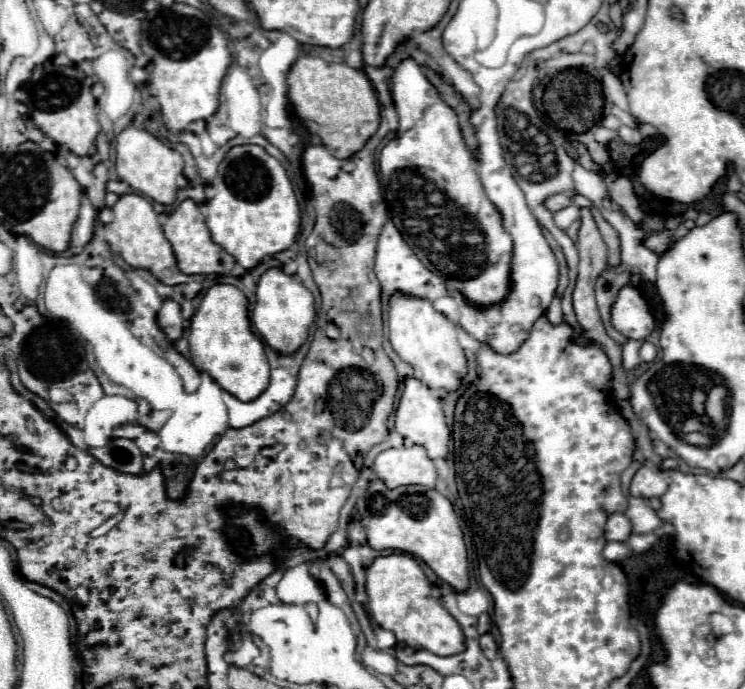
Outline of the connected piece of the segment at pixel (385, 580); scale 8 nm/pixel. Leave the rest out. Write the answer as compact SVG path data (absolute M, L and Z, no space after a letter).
M393 553L385 557L377 557L373 565L367 569L367 595L369 595L369 605L371 605L371 615L373 619L387 631L391 631L397 641L407 643L409 647L419 647L427 649L435 655L457 655L465 649L465 635L461 625L455 621L455 617L441 605L439 599L431 595L431 585L419 567L419 563L405 553Z

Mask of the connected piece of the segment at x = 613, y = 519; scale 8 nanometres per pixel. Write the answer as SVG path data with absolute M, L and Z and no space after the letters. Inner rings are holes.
M613 513L605 525L607 541L621 541L625 543L631 537L631 521L623 513Z

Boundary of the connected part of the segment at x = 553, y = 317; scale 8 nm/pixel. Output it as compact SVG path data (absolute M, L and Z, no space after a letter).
M555 297L555 299L551 301L551 305L549 305L549 309L547 309L547 317L549 317L549 321L551 321L553 325L563 319L563 313L561 313L561 297Z

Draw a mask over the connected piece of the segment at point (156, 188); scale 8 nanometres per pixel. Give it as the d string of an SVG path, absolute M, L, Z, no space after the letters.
M129 125L117 135L115 145L115 169L119 179L127 181L137 193L151 197L157 203L171 205L177 197L177 177L183 173L183 157L175 149L167 147L149 131Z

